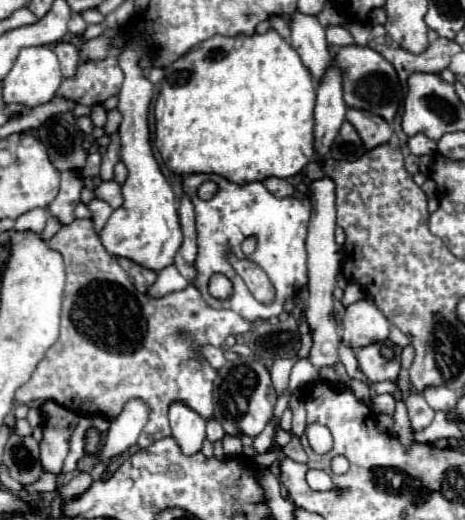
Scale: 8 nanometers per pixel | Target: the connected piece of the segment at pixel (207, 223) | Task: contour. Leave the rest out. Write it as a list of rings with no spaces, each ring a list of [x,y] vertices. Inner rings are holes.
[[[193,174],[183,180],[183,192],[195,206],[195,224],[197,224],[197,246],[199,246],[199,260],[195,266],[199,268],[199,276],[195,286],[203,294],[205,302],[213,308],[229,308],[241,314],[247,322],[255,320],[269,320],[283,312],[283,304],[295,298],[307,286],[307,252],[305,252],[305,236],[307,236],[307,222],[311,214],[311,202],[307,198],[275,198],[261,182],[251,182],[245,186],[237,186],[227,182],[217,174]],[[203,182],[215,182],[219,186],[217,194],[203,202],[197,198],[197,188]],[[253,236],[257,240],[257,248],[251,256],[245,256],[241,244],[245,238]],[[233,250],[239,258],[249,258],[257,266],[265,270],[269,280],[273,282],[277,294],[271,306],[265,306],[253,298],[243,278],[231,268],[225,258],[225,252]],[[215,274],[223,274],[233,284],[233,294],[227,300],[217,300],[209,294],[209,278]]]

